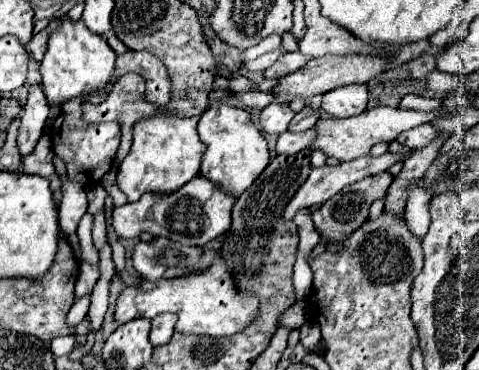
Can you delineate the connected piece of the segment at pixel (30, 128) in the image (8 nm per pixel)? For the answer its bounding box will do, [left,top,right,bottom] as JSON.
[16,86,48,156]

